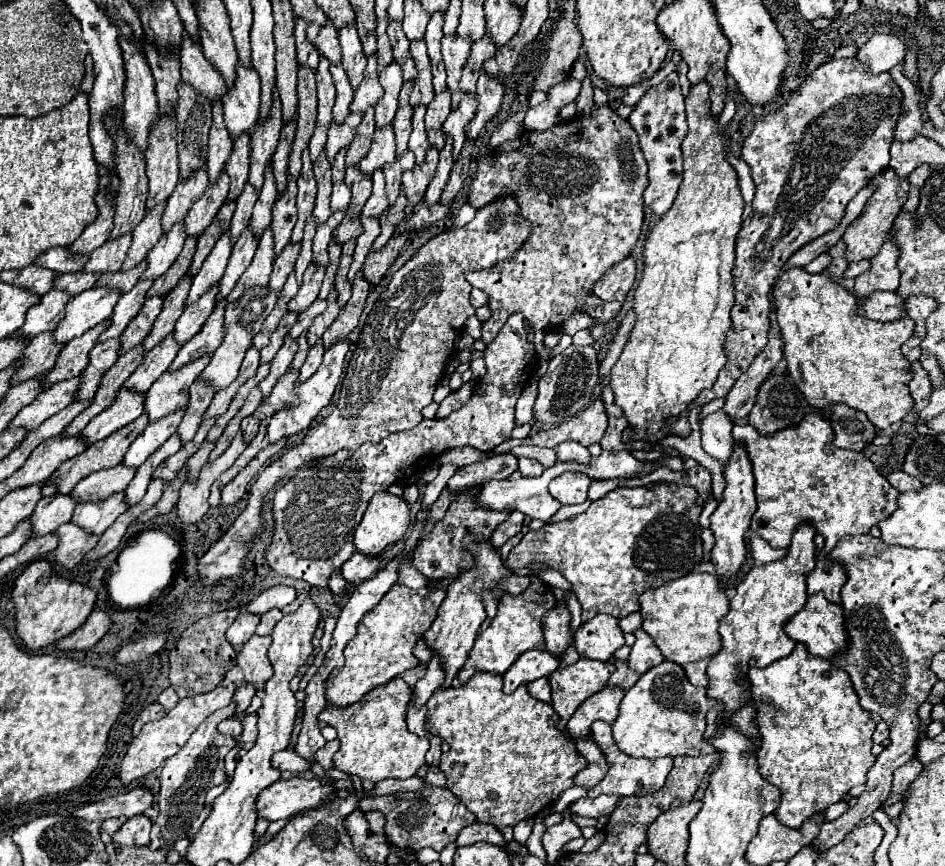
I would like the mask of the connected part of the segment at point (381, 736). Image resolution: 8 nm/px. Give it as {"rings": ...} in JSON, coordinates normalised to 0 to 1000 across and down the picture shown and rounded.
{"rings":[[[416,783],[410,788],[410,792],[405,794],[397,794],[395,799],[390,799],[386,804],[386,808],[380,808],[363,820],[357,818],[344,818],[337,827],[337,831],[352,838],[359,845],[359,857],[361,864],[352,875],[354,887],[359,887],[361,891],[367,894],[376,894],[380,898],[388,898],[393,903],[401,903],[407,898],[435,898],[439,896],[439,891],[450,882],[450,871],[454,866],[454,855],[452,852],[443,852],[439,848],[435,848],[431,843],[431,811],[435,806],[435,794],[424,785],[424,783]]]}

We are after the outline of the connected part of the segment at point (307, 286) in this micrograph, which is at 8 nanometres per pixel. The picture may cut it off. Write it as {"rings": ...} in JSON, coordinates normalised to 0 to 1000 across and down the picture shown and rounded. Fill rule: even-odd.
{"rings":[[[327,305],[327,307],[325,307],[325,312],[323,312],[323,316],[321,316],[319,333],[316,333],[314,342],[306,349],[306,358],[310,358],[310,360],[321,360],[321,356],[329,353],[329,351],[335,346],[342,316],[344,316],[344,309],[338,309],[335,305]]]}

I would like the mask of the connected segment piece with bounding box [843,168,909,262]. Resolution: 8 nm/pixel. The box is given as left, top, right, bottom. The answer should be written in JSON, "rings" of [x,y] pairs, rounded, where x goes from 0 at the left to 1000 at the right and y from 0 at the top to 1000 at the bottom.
{"rings":[[[934,196],[930,203],[926,203],[924,208],[920,208],[920,212],[926,217],[924,226],[917,231],[913,245],[909,247],[907,254],[903,254],[894,270],[892,270],[892,279],[896,282],[894,286],[894,300],[896,303],[909,303],[909,300],[917,300],[924,298],[930,286],[934,284],[934,279],[941,273],[941,266],[945,263],[945,256],[949,252],[949,247],[953,245],[956,233],[960,231],[960,222],[962,222],[962,210],[960,206],[951,206],[945,196]]]}

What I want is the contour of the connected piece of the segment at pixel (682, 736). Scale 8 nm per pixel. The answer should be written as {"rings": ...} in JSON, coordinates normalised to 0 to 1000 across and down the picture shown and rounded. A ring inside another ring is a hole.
{"rings":[[[702,762],[661,799],[661,806],[655,813],[655,827],[649,834],[649,855],[659,871],[685,878],[697,873],[716,875],[754,871],[757,864],[744,852],[748,838],[746,824],[752,815],[754,811],[748,806],[746,794],[733,792],[719,767]]]}

